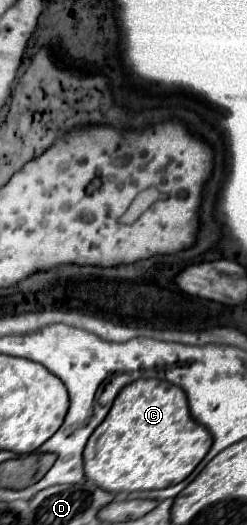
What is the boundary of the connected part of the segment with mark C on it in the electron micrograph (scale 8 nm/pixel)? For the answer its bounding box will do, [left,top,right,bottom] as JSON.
[83,378,213,491]

